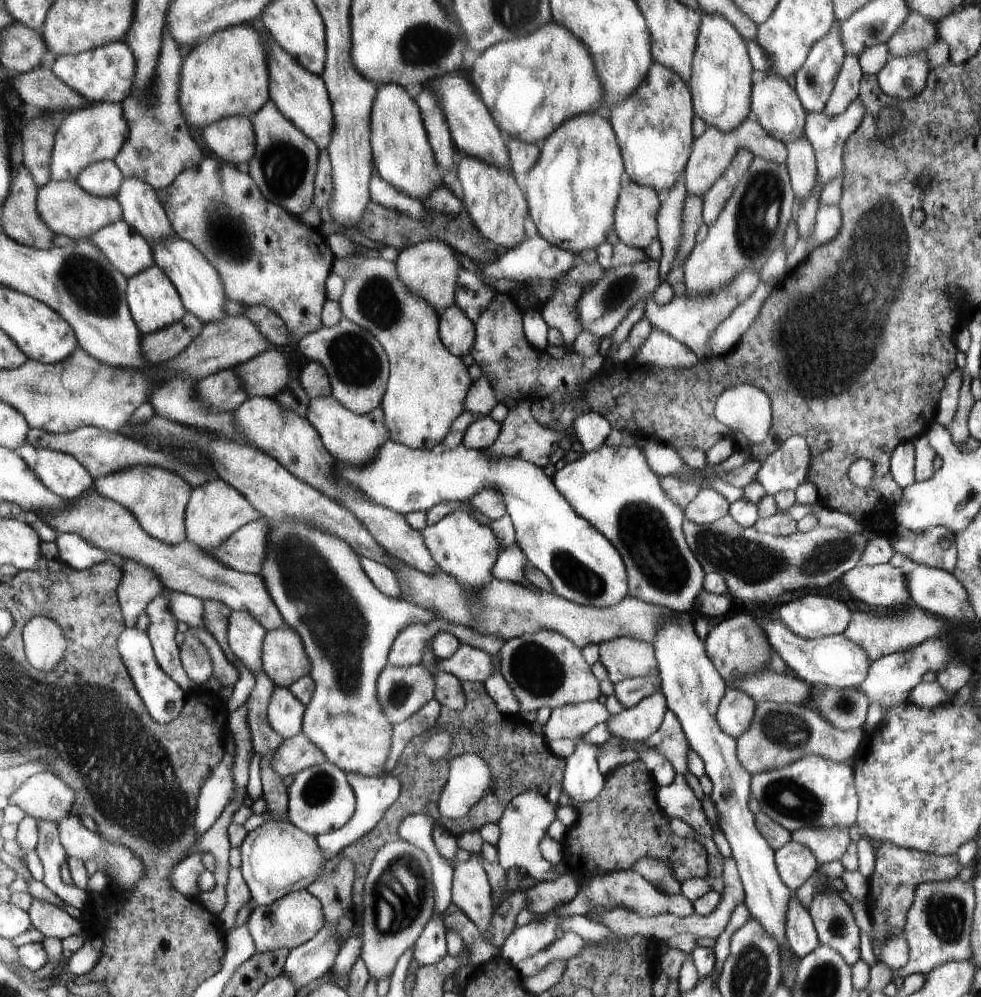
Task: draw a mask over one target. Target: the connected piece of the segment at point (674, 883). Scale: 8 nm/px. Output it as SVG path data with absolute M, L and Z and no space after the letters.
M640 858L634 864L634 872L650 882L654 888L660 890L665 896L681 895L682 883L666 860L658 858Z

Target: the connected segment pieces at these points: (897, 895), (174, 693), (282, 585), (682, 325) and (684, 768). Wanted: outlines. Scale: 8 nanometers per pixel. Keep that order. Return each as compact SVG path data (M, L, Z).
M888 842L875 845L875 858L874 872L868 880L869 890L866 903L878 942L886 942L890 938L898 938L900 934L905 934L908 913L921 885L929 882L948 882L958 877L963 869L956 854L926 854L918 850L912 851L892 846Z
M138 627L126 628L125 634L122 634L118 642L118 646L138 688L138 692L140 692L153 718L158 723L173 722L176 718L179 718L184 711L184 706L186 706L188 694L160 666L148 631L144 632Z
M282 520L271 525L273 532L269 538L269 552L260 575L285 625L301 636L306 655L312 660L309 676L314 680L315 691L310 703L305 705L302 733L320 748L326 761L340 767L347 776L387 776L394 725L386 719L378 702L377 682L389 663L389 651L402 630L414 626L414 622L428 624L435 619L435 614L402 598L384 596L365 574L361 557L342 538L324 530L314 530L314 527L302 522Z
M744 270L734 278L732 284L727 288L718 290L718 293L708 296L690 296L690 292L686 292L683 297L674 296L669 304L663 307L649 305L646 307L645 316L650 320L651 328L662 330L672 338L684 344L698 359L703 357L712 357L713 346L712 338L714 330L721 325L726 318L730 317L735 309L742 302L746 301L753 295L754 290L760 285L761 276L758 270Z
M667 709L660 727L646 741L646 748L660 752L664 758L670 760L675 774L684 776L686 784L692 788L696 798L702 801L705 798L699 779L688 770L689 744L682 731L680 720L672 710Z

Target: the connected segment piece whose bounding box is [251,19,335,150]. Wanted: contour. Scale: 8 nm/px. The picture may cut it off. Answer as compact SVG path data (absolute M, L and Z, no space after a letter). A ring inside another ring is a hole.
M259 19L251 23L251 26L262 30L266 34L266 42L270 42L269 52L269 70L271 75L271 86L269 95L277 107L280 108L281 114L293 123L298 130L308 135L310 139L320 148L327 150L333 142L335 133L335 115L332 100L330 99L328 88L321 77L306 71L292 55L286 54L284 50L270 36L265 24Z

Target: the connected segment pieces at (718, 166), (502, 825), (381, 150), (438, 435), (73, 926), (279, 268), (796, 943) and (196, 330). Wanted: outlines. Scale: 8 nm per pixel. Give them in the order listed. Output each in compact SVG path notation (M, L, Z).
M746 118L746 121L732 132L721 132L717 127L706 126L705 132L694 142L693 155L685 167L683 182L687 195L704 196L714 182L725 174L741 150L750 150L754 156L781 164L785 164L788 158L788 148L785 144L769 135L755 118Z
M532 791L518 795L506 806L497 824L500 830L500 838L496 846L498 864L504 870L522 868L525 875L534 876L538 883L557 880L556 874L554 874L555 866L547 862L539 850L540 841L547 833L549 825L557 818L557 808L554 804L550 804L547 796L540 797L534 795Z
M378 84L378 95L373 111L373 154L378 174L404 196L426 200L442 183L436 168L432 144L425 130L424 116L420 116L414 96L396 84Z
M356 255L356 270L344 281L339 303L344 318L357 323L373 335L373 338L388 352L389 381L384 401L385 420L391 431L391 440L412 449L428 449L441 445L453 422L465 412L465 399L472 384L468 370L460 357L450 354L441 339L440 318L423 298L414 294L403 283L396 262L384 258L367 258Z
M34 898L30 914L34 927L46 937L57 937L63 941L83 931L81 923L52 902Z
M206 158L198 167L184 170L167 189L166 210L174 229L181 238L192 242L221 272L229 300L247 307L262 305L280 317L288 328L288 344L320 330L327 299L326 282L336 260L319 226L309 226L297 215L266 199L254 186L253 179L232 164L218 158Z
M796 898L789 902L788 923L785 926L785 934L788 936L790 951L800 960L808 957L821 945L809 910Z
M189 312L182 321L169 328L143 334L146 358L155 365L160 365L166 360L174 360L186 348L190 348L190 344L202 334L206 324L194 312Z

